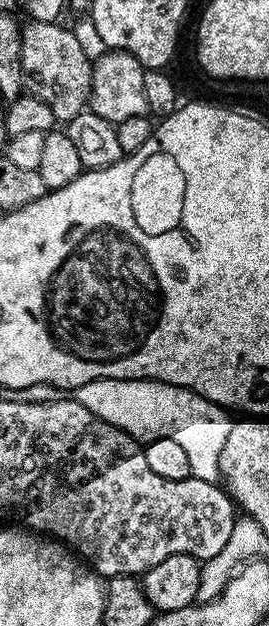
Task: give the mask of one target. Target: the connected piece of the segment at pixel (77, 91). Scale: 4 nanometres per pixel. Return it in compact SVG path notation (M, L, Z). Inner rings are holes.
M31 19L22 27L20 41L20 61L22 74L29 80L33 94L52 109L55 120L65 125L72 117L87 110L90 84L93 77L92 60L84 55L69 26L61 27L61 22L49 23Z

